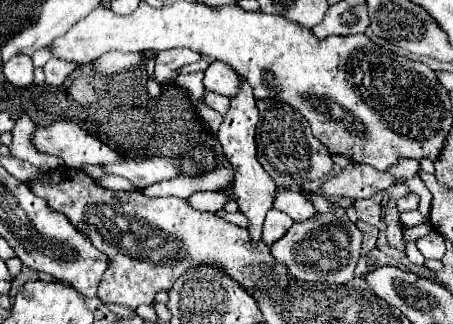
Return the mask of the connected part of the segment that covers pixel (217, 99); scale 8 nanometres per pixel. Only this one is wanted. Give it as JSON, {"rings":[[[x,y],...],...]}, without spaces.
{"rings":[[[206,92],[204,100],[206,100],[208,106],[212,106],[214,110],[218,110],[220,114],[226,114],[226,112],[228,112],[230,96],[222,96],[222,94],[216,94],[216,92]]]}

